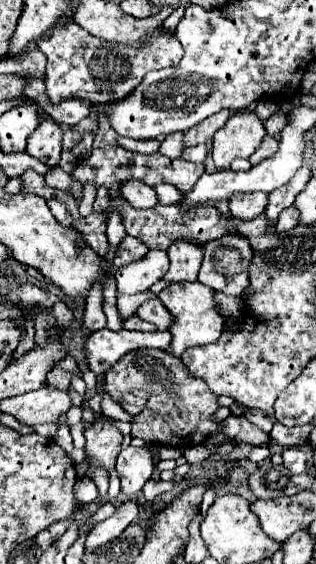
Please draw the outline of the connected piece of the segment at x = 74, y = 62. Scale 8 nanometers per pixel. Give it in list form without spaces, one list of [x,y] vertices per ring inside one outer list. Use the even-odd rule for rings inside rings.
[[[67,20],[49,30],[49,34],[37,38],[35,44],[47,56],[45,86],[53,104],[67,98],[81,98],[91,104],[117,102],[131,94],[147,72],[177,66],[177,62],[183,58],[181,42],[175,34],[165,34],[163,28],[157,28],[141,48],[135,48],[121,42],[105,42],[83,30],[73,20]]]

